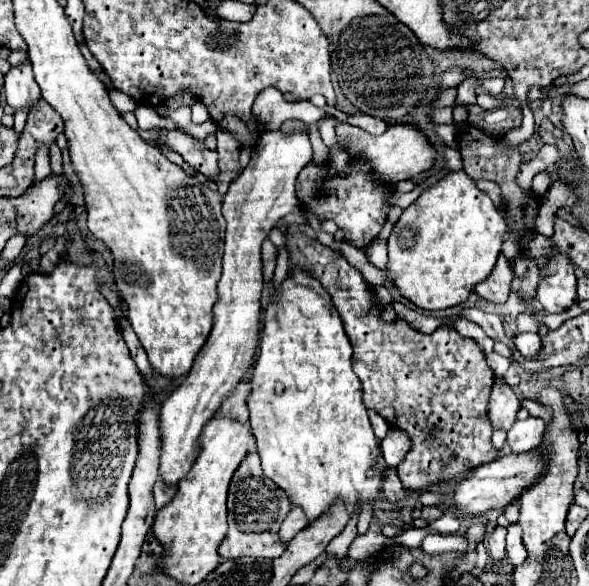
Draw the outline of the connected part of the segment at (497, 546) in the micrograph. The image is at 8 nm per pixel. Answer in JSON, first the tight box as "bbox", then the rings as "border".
{"bbox":[487,526,507,560],"border":[[[497,526],[489,536],[487,536],[487,548],[489,548],[489,556],[493,560],[503,560],[505,558],[505,534],[507,530]]]}

